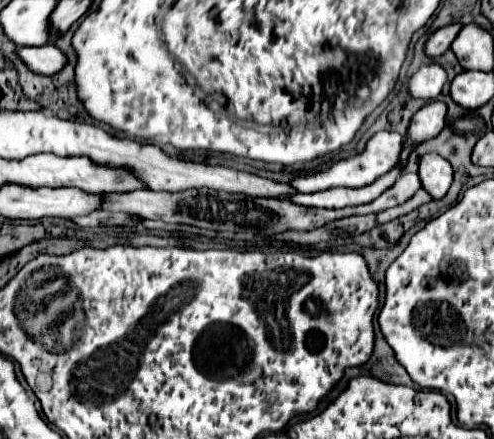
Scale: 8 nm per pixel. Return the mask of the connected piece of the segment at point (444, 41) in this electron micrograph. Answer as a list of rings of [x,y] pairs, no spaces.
[[[453,23],[453,25],[447,25],[447,27],[441,27],[437,29],[425,43],[425,55],[431,57],[431,59],[437,59],[441,57],[453,43],[453,39],[457,37],[461,25],[459,23]]]

